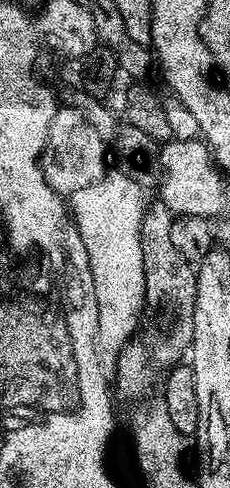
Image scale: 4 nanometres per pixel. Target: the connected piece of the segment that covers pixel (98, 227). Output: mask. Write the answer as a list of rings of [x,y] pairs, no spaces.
[[[119,170],[105,171],[98,182],[90,182],[82,190],[74,190],[70,198],[72,221],[90,258],[90,274],[94,278],[94,298],[98,298],[98,334],[96,353],[105,369],[115,369],[120,352],[137,335],[144,311],[144,258],[142,256],[142,218],[146,207],[145,189],[134,178]]]

